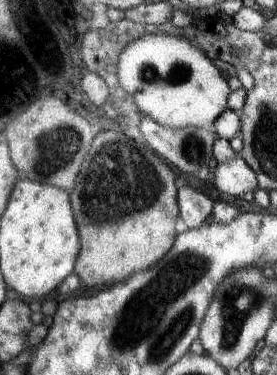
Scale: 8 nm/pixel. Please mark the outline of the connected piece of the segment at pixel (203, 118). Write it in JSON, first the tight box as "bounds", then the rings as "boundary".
{"bounds":[117,30,231,131],"boundary":[[[150,30],[142,36],[136,36],[134,41],[129,42],[120,51],[117,60],[117,77],[120,86],[133,98],[139,112],[146,113],[163,127],[202,127],[213,131],[214,121],[227,108],[227,98],[231,89],[228,86],[227,75],[212,61],[200,47],[187,38]]]}

